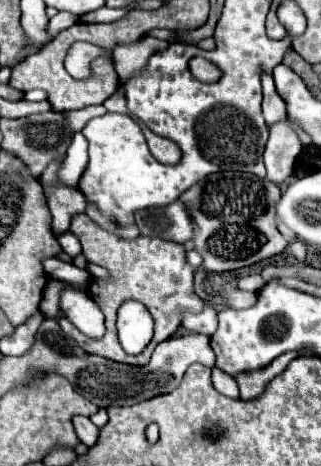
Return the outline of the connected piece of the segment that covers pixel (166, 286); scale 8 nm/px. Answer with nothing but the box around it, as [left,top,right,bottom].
[58,214,204,364]

